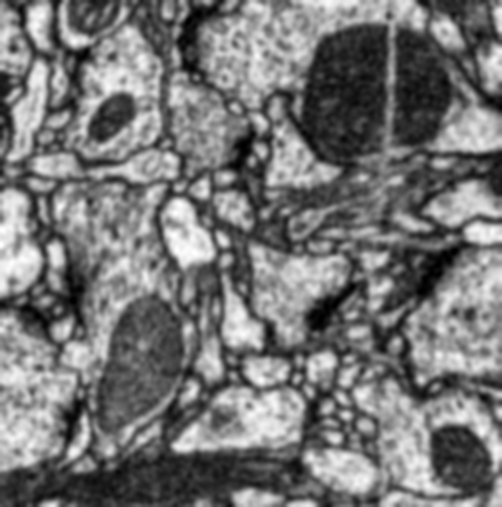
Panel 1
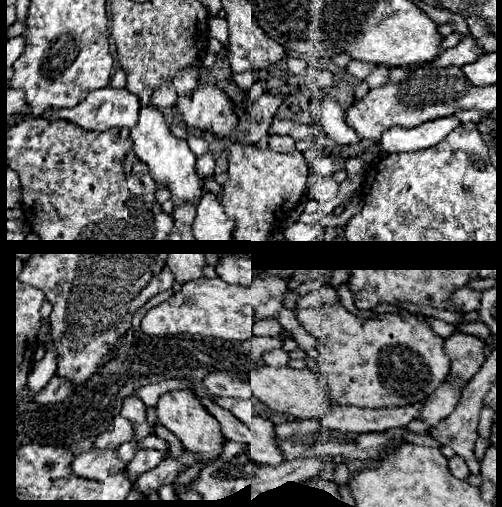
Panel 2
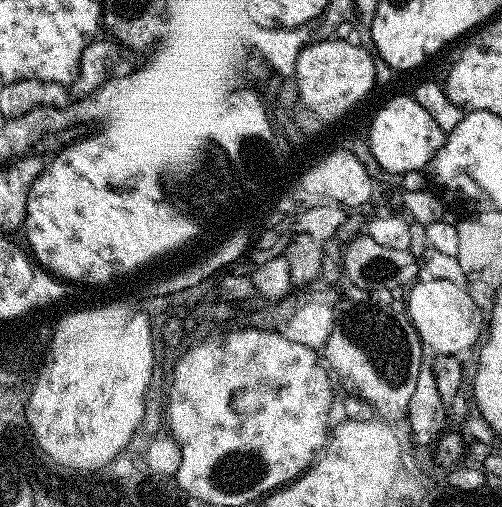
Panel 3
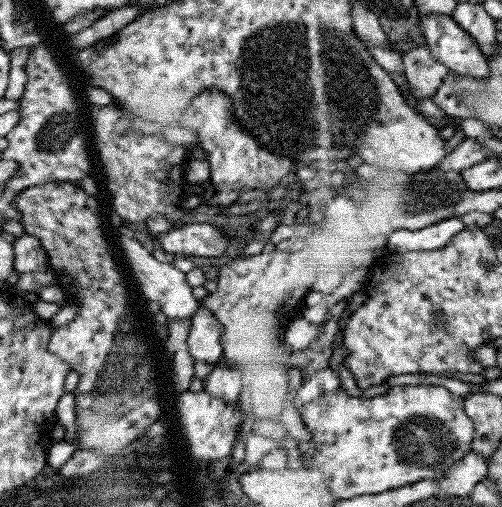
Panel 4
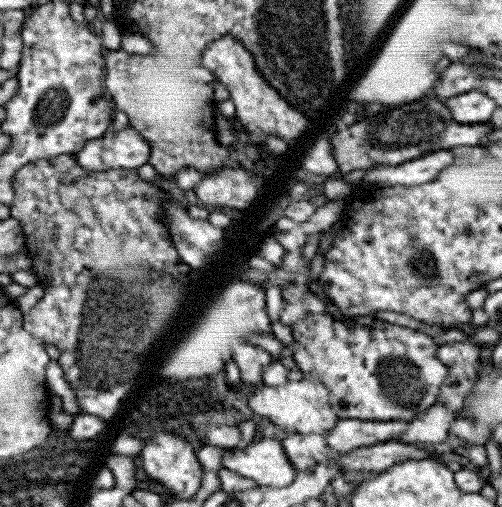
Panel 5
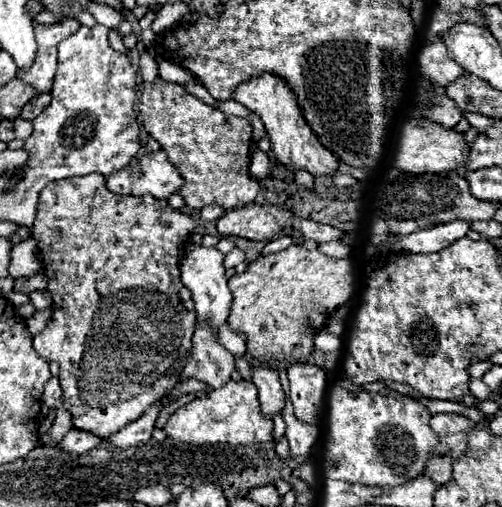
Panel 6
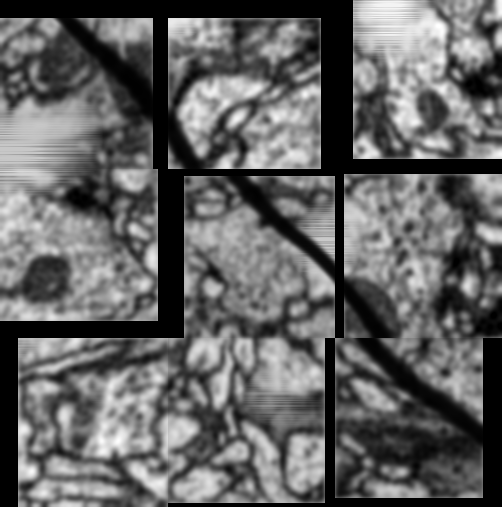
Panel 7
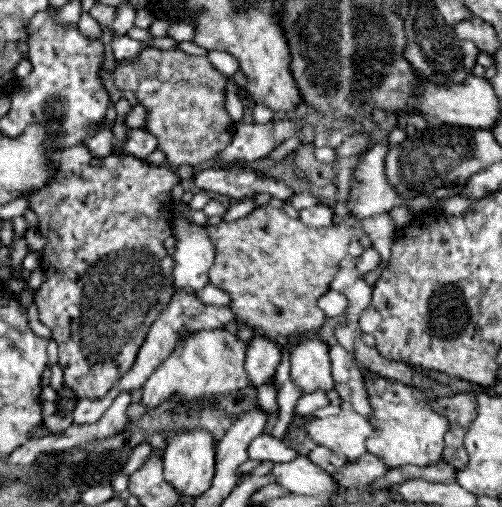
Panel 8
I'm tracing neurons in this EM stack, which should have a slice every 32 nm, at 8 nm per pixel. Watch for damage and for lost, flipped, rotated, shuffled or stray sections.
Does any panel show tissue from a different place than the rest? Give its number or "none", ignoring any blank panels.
3

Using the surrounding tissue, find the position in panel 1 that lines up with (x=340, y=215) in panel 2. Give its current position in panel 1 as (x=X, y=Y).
(x=393, y=309)

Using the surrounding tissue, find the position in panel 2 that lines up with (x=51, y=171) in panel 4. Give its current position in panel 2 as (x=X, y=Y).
(x=49, y=103)

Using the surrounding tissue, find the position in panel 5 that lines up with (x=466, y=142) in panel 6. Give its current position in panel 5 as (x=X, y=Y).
(x=442, y=70)

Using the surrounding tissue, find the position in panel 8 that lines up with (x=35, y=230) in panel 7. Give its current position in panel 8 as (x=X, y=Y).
(x=467, y=248)

